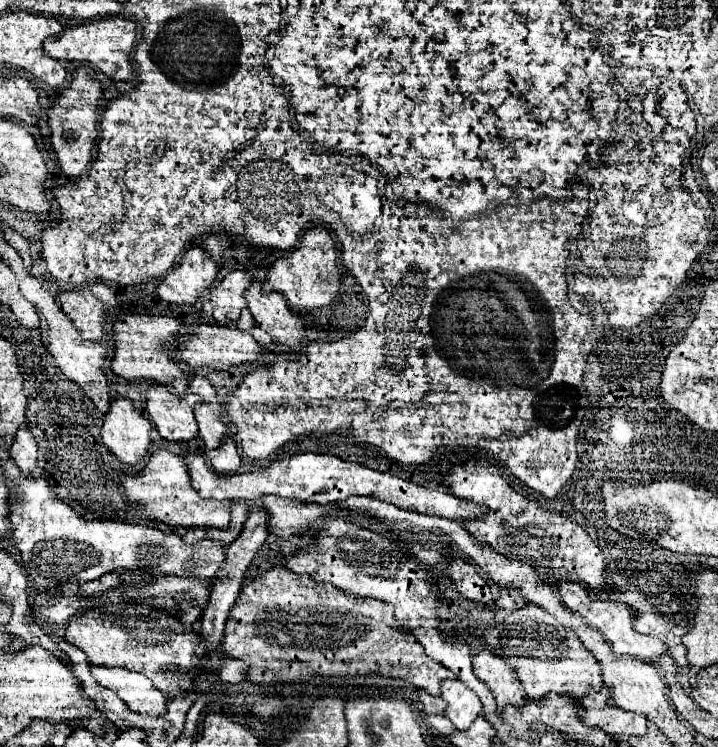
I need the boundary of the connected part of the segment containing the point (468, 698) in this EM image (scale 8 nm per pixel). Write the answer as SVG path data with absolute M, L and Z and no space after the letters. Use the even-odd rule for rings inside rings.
M444 681L442 699L448 703L446 715L458 731L466 731L472 725L472 721L482 713L478 695L462 681Z

